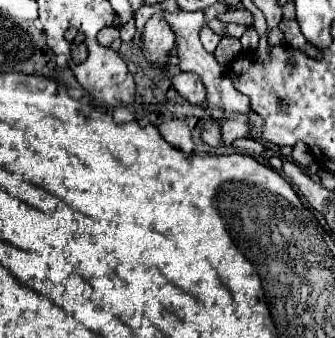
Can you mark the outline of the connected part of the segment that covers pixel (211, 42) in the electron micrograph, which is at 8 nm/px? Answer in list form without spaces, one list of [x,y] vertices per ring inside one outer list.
[[[203,27],[203,29],[201,29],[201,43],[203,43],[203,47],[205,47],[209,53],[213,53],[215,47],[217,47],[217,43],[219,43],[219,35],[213,33],[209,27]]]

